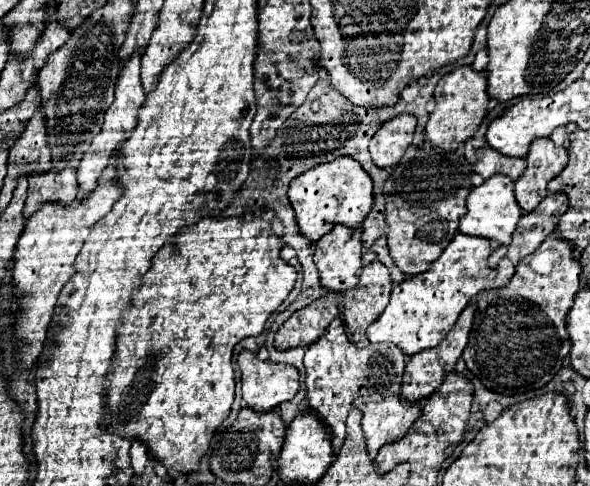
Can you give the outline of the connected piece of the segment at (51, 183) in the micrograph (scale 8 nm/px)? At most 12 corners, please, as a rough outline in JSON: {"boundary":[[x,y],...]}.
{"boundary":[[73,168],[29,176],[25,218],[45,198],[71,202],[77,198]]}

